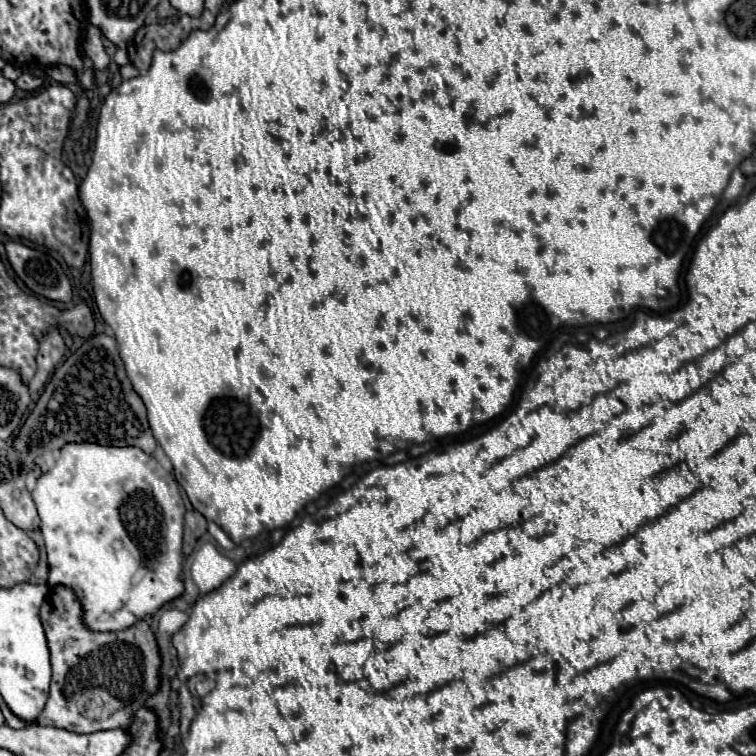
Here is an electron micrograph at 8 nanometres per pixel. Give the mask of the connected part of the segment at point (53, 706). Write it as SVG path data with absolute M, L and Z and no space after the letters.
M67 585L49 589L41 605L41 621L51 651L53 681L49 701L37 721L77 733L127 727L135 711L159 687L157 671L161 659L147 621L141 619L123 631L91 631L83 621L81 601Z

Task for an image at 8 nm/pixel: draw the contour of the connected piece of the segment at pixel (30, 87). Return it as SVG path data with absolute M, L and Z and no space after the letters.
M21 73L15 83L17 83L19 89L25 89L25 91L35 91L35 89L41 87L41 79L33 77L31 73Z

